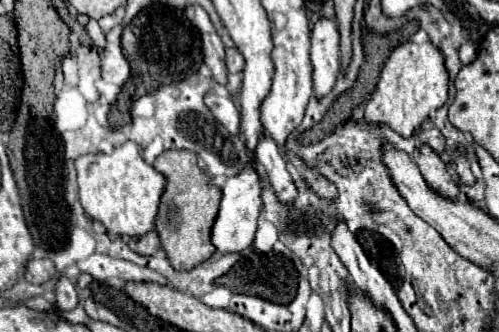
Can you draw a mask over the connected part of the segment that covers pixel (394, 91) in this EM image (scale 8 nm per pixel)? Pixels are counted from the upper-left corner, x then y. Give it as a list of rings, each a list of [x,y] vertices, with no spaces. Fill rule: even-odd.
[[[403,42],[391,52],[385,68],[381,70],[379,84],[373,92],[373,98],[367,102],[363,118],[369,122],[383,122],[401,136],[409,138],[421,126],[423,120],[427,120],[437,108],[447,102],[447,96],[449,72],[445,68],[445,58],[441,50],[431,42]]]

